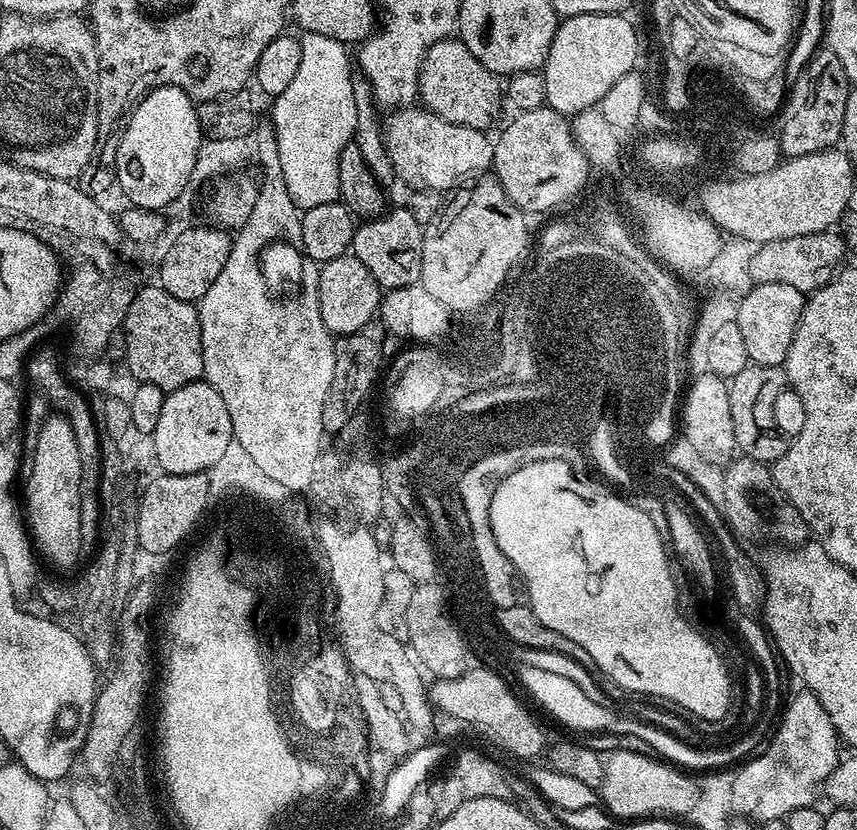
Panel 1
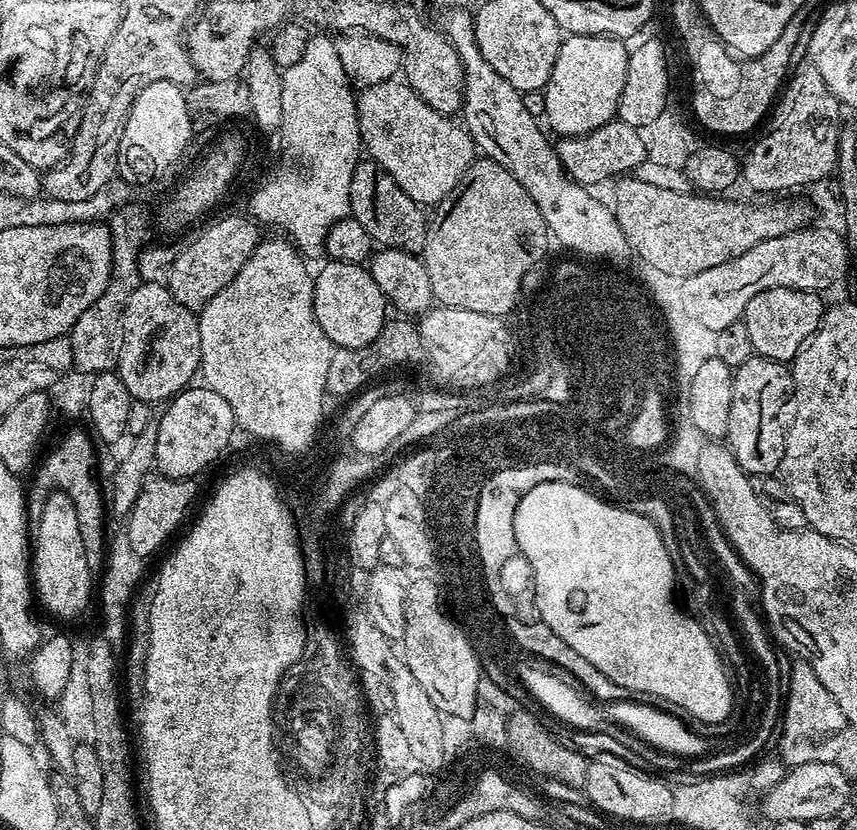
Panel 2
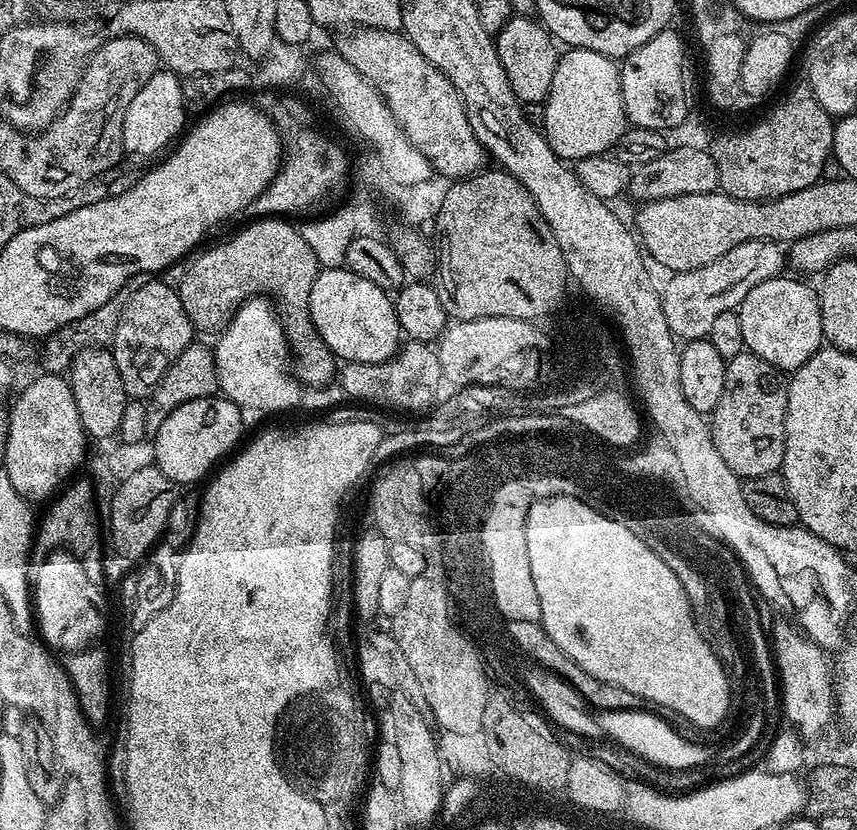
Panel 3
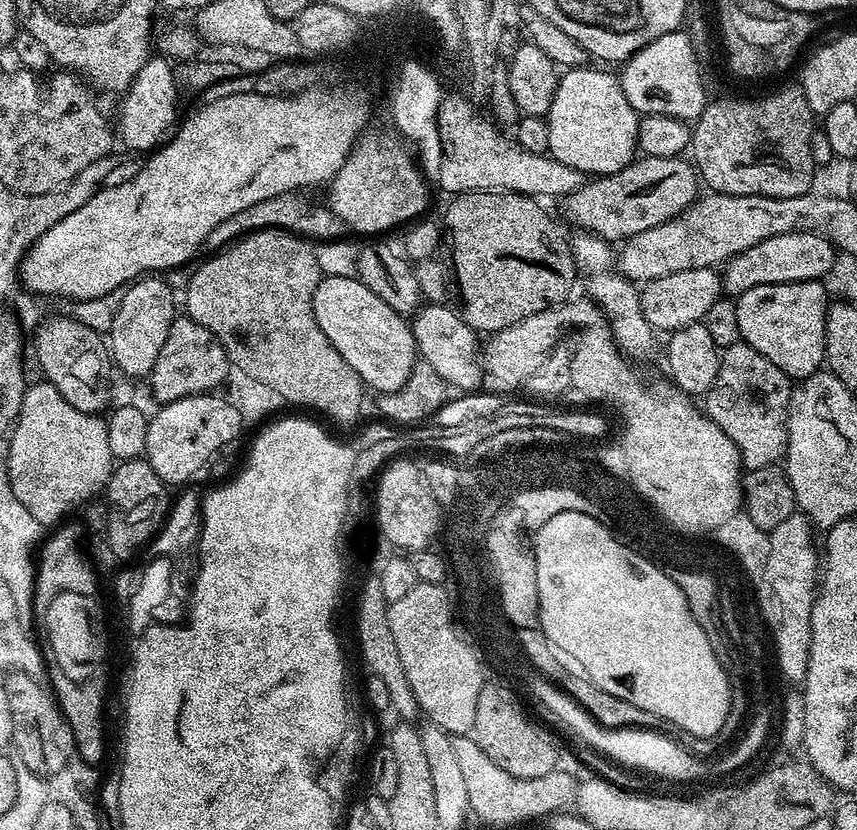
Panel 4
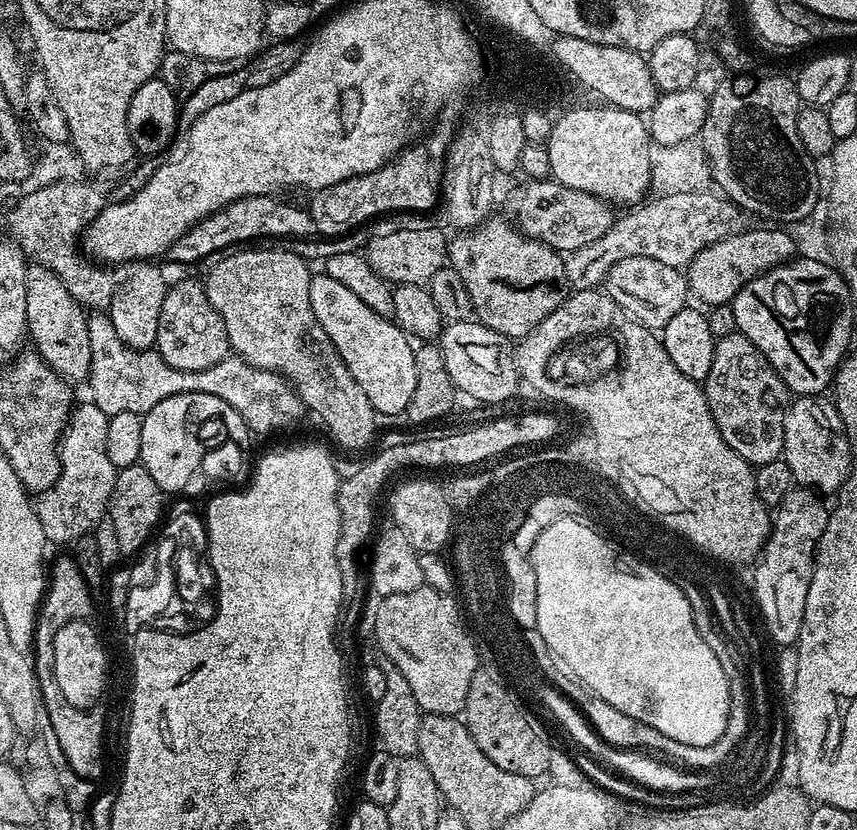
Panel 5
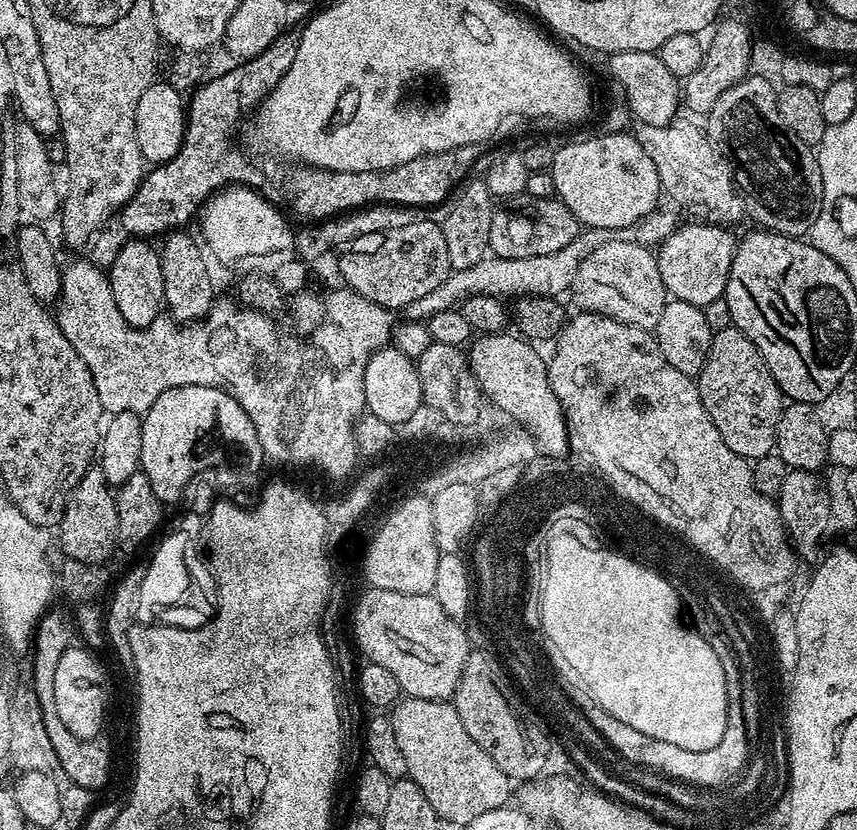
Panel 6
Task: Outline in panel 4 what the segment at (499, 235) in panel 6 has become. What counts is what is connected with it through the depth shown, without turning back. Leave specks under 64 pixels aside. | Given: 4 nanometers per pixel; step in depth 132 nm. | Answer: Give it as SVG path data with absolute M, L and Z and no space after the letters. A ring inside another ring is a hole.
M641 155L614 174L589 179L578 190L563 197L562 204L564 204L564 216L570 223L580 224L576 226L609 242L623 242L634 234L642 234L642 230L650 230L679 216L698 198L698 193L701 191L699 188L702 188L702 181L691 159L683 155L670 158Z

